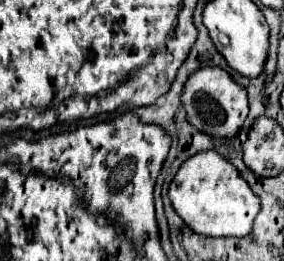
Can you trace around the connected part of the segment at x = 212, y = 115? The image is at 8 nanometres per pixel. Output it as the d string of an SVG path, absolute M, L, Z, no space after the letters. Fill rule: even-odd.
M204 67L192 73L186 81L182 93L182 107L188 115L188 121L196 129L216 137L236 137L248 115L248 93L228 75L228 71L220 67Z

